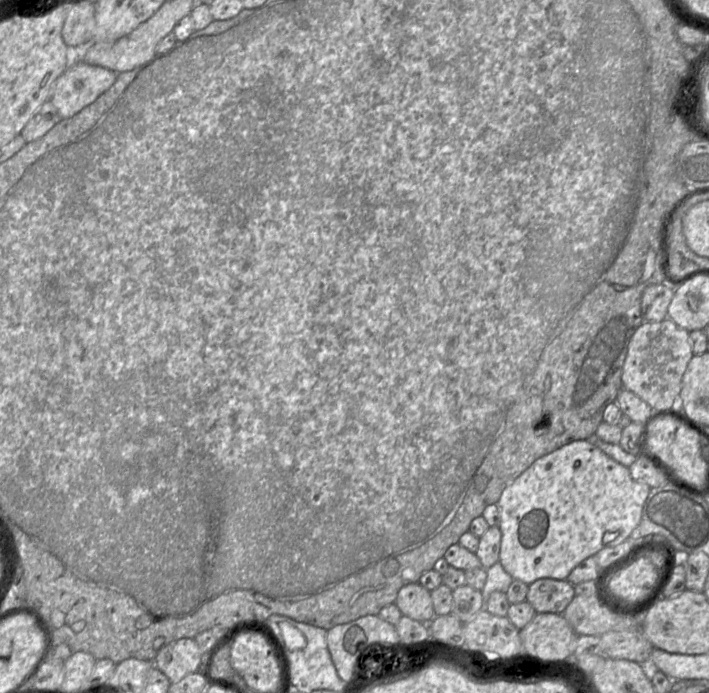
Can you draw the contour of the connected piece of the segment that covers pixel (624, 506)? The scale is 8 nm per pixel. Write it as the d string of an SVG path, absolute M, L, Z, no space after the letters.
M576 440L537 459L507 486L497 503L502 533L500 559L514 580L527 585L543 578L567 580L575 567L605 547L624 542L638 526L650 487L634 480L628 467L616 462L590 440Z

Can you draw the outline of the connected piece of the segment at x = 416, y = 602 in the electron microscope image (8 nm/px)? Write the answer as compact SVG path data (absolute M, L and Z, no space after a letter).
M419 583L402 587L395 604L404 616L421 623L428 623L436 617L431 592Z

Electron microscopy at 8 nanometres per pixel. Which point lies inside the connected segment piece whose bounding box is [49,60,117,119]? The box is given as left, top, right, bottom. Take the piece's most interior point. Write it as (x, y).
(81, 84)

